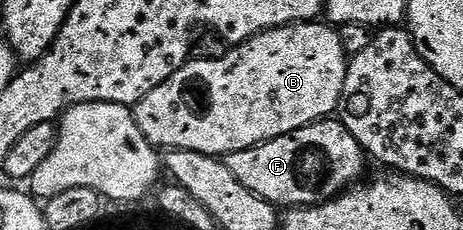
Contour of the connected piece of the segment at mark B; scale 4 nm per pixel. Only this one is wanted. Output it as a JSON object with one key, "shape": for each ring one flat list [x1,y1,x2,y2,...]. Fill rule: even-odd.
{"shape":[[303,22,301,24,289,24,279,28,270,28,266,32,256,34,250,40,245,40,242,44,231,47,227,56,222,56,219,60,197,60,191,59,180,70,168,78,152,94,148,94,139,104,133,105,132,111,136,118,136,126,144,134,144,138,159,150,173,150,183,148,199,152,205,156,216,156,225,158,233,152,243,152,249,148,255,148,258,144,268,142,272,138,280,138,284,134,292,134,292,130,300,130,304,126,314,124,317,120,325,120,333,117,339,111,342,103,342,91,344,90,344,78,346,77,346,65,348,57,344,46,340,42,337,31,326,22]]}

